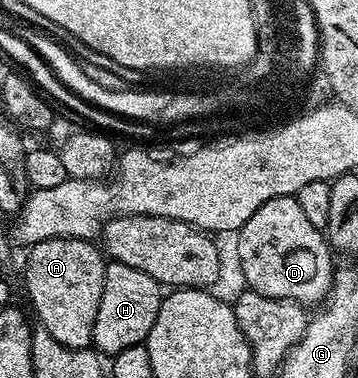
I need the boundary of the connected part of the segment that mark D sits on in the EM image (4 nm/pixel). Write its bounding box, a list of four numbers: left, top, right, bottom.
[236,195,334,306]

